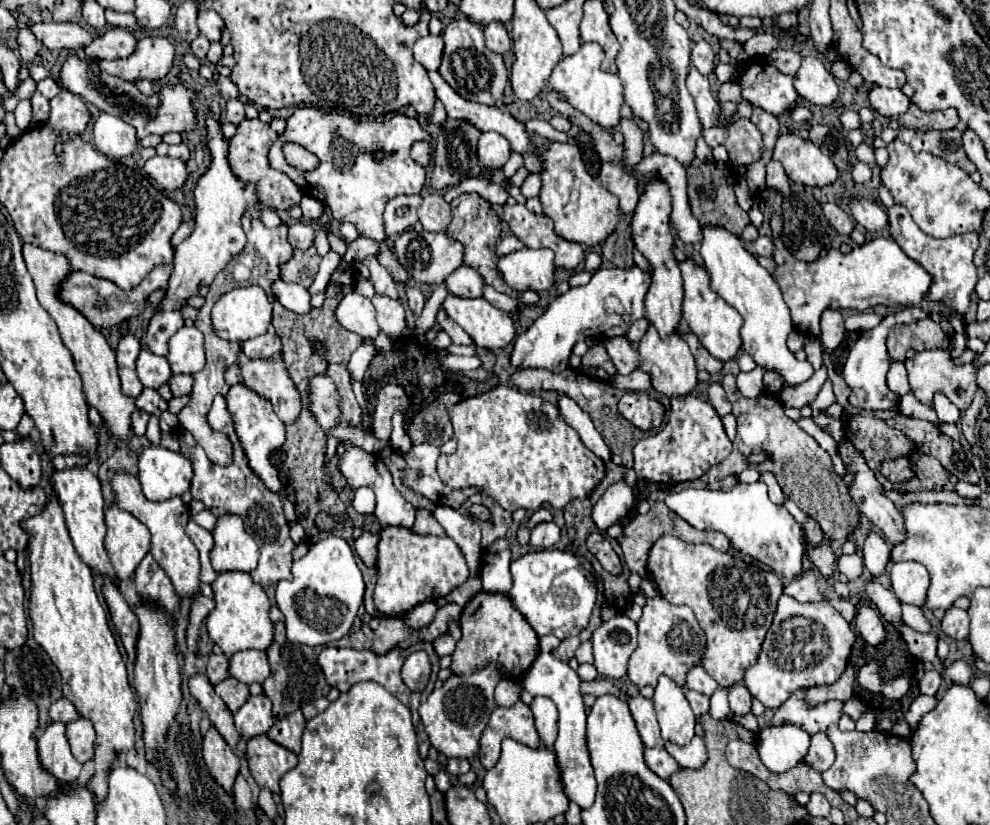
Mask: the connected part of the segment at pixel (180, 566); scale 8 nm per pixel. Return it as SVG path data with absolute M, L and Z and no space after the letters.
M120 472L112 478L112 488L116 492L116 504L122 510L134 514L142 524L148 526L148 530L152 534L150 554L154 556L154 560L162 566L162 570L172 580L176 594L180 598L184 598L184 596L194 598L200 592L200 558L198 558L198 548L194 546L194 542L184 532L184 526L190 520L188 506L180 498L170 498L164 502L148 500L140 490L138 478L124 474L124 472Z

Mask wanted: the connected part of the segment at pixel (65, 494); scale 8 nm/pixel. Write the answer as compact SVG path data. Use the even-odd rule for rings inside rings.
M68 468L68 470L52 474L52 488L62 502L66 528L70 532L72 544L74 544L78 556L82 558L82 562L88 564L92 570L100 572L102 576L110 578L112 582L116 582L116 574L106 556L106 550L104 550L106 524L104 524L104 500L102 500L100 480L88 468Z

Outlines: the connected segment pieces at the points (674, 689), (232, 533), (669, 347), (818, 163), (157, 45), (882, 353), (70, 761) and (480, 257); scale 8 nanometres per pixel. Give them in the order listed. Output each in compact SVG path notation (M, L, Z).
M668 676L658 678L658 686L652 696L652 702L656 708L656 716L660 718L658 722L662 730L684 730L686 726L682 726L680 720L682 716L686 716L690 718L690 736L694 736L696 718L692 714L692 708L684 696L684 690L678 688Z
M226 514L218 520L214 530L214 552L212 566L216 572L252 572L258 564L258 544L244 530L244 524L238 516Z
M650 326L648 332L644 334L644 338L640 340L638 360L640 360L640 370L650 374L652 388L668 398L686 398L690 392L694 392L694 388L698 384L698 378L696 378L698 370L694 364L694 356L690 352L688 344L678 334L672 334L668 340L660 340L656 328Z
M792 132L778 136L772 160L782 162L790 180L804 186L828 186L838 178L834 162L818 146Z
M146 36L138 42L136 52L124 60L100 60L98 66L106 68L106 72L116 74L124 80L134 82L136 78L160 80L164 78L174 62L172 44L158 36Z
M890 314L886 316L876 328L868 330L868 332L862 332L858 336L858 340L854 342L854 346L850 348L848 352L848 358L844 362L844 370L842 370L842 376L846 380L846 384L850 386L850 404L856 406L856 408L866 408L866 410L898 410L898 402L900 402L900 396L894 394L888 384L886 384L886 374L890 370L890 364L892 360L888 360L888 352L886 352L886 336L890 332L890 328L894 324L898 324L898 316L896 314Z
M52 722L38 740L38 754L42 756L42 766L50 768L58 780L76 780L82 764L72 756L66 738L66 724Z
M460 194L458 198L452 200L452 222L450 228L446 230L448 238L454 238L458 242L462 242L464 246L464 264L478 270L482 274L482 278L486 280L486 284L494 286L498 292L504 292L508 296L518 296L518 292L514 292L500 276L496 262L496 242L500 238L500 230L502 230L502 220L496 214L496 210L492 210L492 206L478 194Z

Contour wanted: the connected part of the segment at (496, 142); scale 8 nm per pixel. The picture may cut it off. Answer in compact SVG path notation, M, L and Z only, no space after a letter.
M482 132L478 138L478 160L490 170L498 170L510 158L510 142L498 132Z

